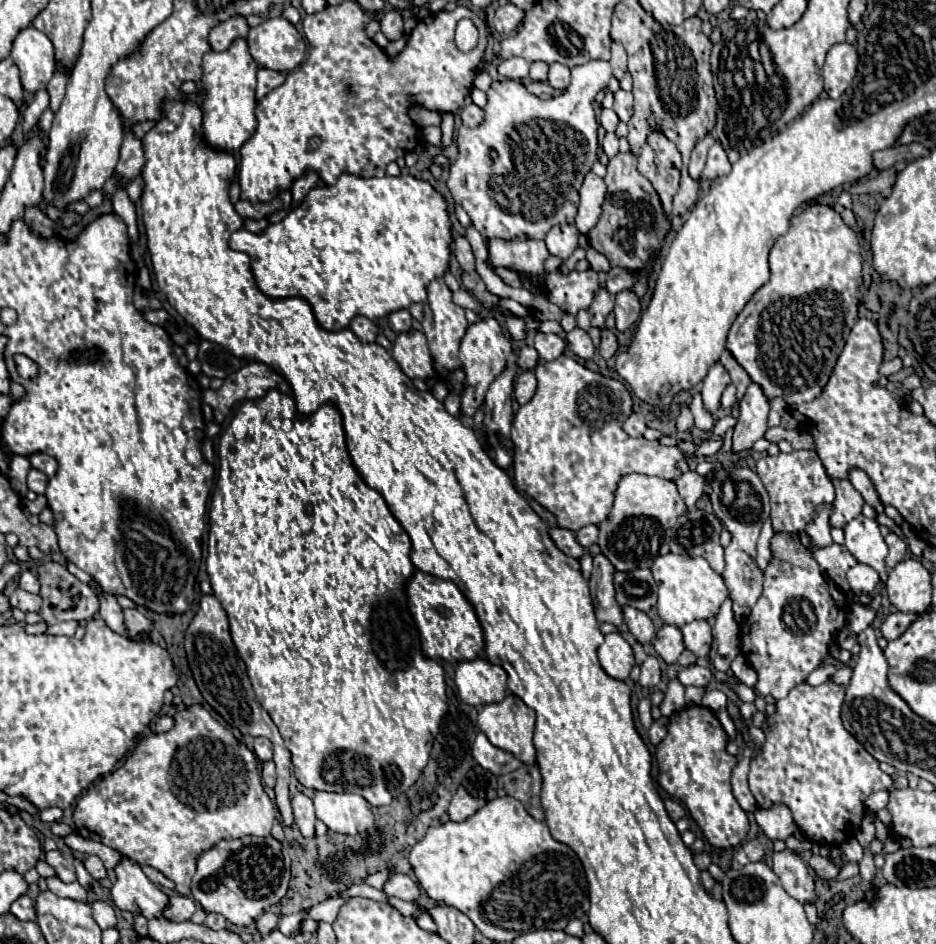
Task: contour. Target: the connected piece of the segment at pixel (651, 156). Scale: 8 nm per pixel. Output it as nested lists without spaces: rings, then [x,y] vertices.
[[[653,133],[653,137],[649,137],[649,141],[645,143],[645,149],[641,151],[639,173],[647,177],[655,187],[665,217],[669,217],[671,213],[671,203],[679,189],[679,169],[681,155],[677,153],[675,145],[663,133]]]

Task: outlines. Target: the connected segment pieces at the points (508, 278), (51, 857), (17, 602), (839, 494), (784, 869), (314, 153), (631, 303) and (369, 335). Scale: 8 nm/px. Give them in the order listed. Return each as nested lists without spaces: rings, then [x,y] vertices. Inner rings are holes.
[[[495,269],[495,273],[497,273],[507,285],[511,285],[511,287],[521,287],[521,285],[523,285],[523,279],[521,279],[517,273],[513,273],[513,271],[507,271],[507,269]]]
[[[55,849],[55,851],[47,851],[47,853],[45,853],[45,861],[57,871],[57,877],[59,877],[61,881],[71,883],[71,881],[77,879],[77,877],[75,877],[75,871],[73,871],[73,855]]]
[[[15,589],[9,597],[9,603],[11,607],[19,607],[21,611],[39,611],[41,607],[41,597],[39,595],[33,595],[33,593],[27,593],[23,589]]]
[[[835,481],[835,503],[829,517],[831,527],[845,527],[853,517],[861,515],[861,507],[865,505],[861,493],[851,485],[851,481]]]
[[[787,849],[773,853],[773,871],[793,899],[803,905],[815,903],[815,879],[799,855]]]
[[[343,1],[337,7],[327,5],[321,13],[307,15],[303,19],[303,31],[311,45],[311,53],[301,69],[295,69],[287,75],[285,83],[263,99],[257,101],[257,129],[241,147],[241,165],[239,165],[239,187],[241,199],[251,203],[271,201],[281,191],[289,189],[293,181],[305,173],[305,169],[313,169],[319,177],[333,185],[339,175],[349,173],[357,177],[383,177],[385,167],[413,151],[419,145],[419,133],[415,123],[409,119],[409,103],[417,101],[419,105],[433,111],[451,111],[463,107],[465,97],[473,87],[473,77],[477,73],[477,65],[481,63],[487,47],[487,25],[485,21],[471,11],[469,7],[457,5],[455,11],[447,13],[429,13],[419,19],[417,27],[407,39],[405,49],[391,61],[367,35],[365,25],[369,23],[369,15],[353,1]],[[459,19],[471,19],[479,29],[479,43],[473,51],[463,53],[455,45],[455,27]]]
[[[619,291],[615,295],[615,309],[613,309],[615,317],[617,317],[617,329],[625,331],[629,327],[633,327],[639,317],[641,317],[641,305],[639,305],[639,297],[631,291]]]
[[[363,315],[353,317],[349,329],[355,333],[355,337],[357,337],[361,343],[373,343],[375,337],[377,337],[377,325],[375,325],[371,319],[363,317]]]

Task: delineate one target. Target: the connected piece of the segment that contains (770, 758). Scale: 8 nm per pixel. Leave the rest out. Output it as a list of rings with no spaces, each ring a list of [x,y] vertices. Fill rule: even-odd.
[[[827,679],[823,685],[817,685],[817,687],[813,687],[813,685],[809,685],[809,683],[801,683],[801,685],[797,685],[795,689],[791,689],[787,697],[783,697],[783,699],[779,699],[779,701],[775,703],[775,713],[769,715],[769,717],[763,721],[761,729],[763,729],[763,733],[765,733],[765,743],[761,745],[761,751],[757,753],[757,757],[751,759],[751,765],[749,765],[749,789],[751,789],[751,793],[753,793],[755,801],[757,801],[757,805],[759,805],[761,809],[769,809],[771,805],[787,805],[787,807],[791,809],[791,813],[793,813],[793,819],[795,819],[797,827],[803,831],[803,835],[805,835],[809,841],[815,841],[815,843],[821,843],[821,845],[829,845],[829,847],[841,845],[841,843],[845,843],[847,839],[855,837],[855,833],[857,833],[859,827],[861,827],[861,819],[863,819],[863,815],[865,815],[865,799],[867,799],[871,793],[889,791],[891,785],[893,785],[893,779],[891,779],[887,773],[883,773],[883,771],[879,769],[879,761],[877,761],[875,757],[871,757],[871,755],[865,751],[865,747],[843,727],[843,721],[841,721],[841,705],[843,705],[845,693],[847,693],[847,687],[845,687],[845,685],[837,685],[833,679]]]

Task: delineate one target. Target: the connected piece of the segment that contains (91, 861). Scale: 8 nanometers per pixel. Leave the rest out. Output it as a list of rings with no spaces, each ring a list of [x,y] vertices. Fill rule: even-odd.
[[[89,855],[85,859],[85,869],[89,871],[89,875],[95,879],[95,881],[101,881],[107,877],[107,869],[103,865],[103,861],[97,857],[97,855]]]

